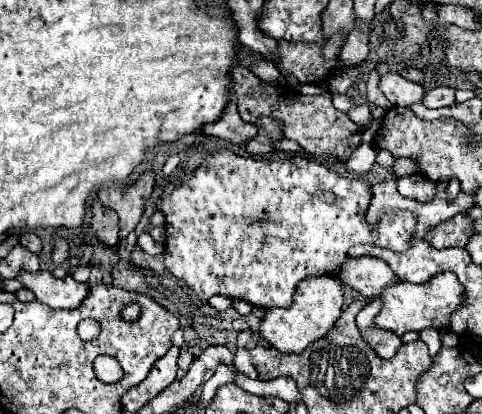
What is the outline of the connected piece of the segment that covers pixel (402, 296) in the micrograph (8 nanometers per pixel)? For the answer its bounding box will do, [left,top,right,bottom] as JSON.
[374,273,464,335]

